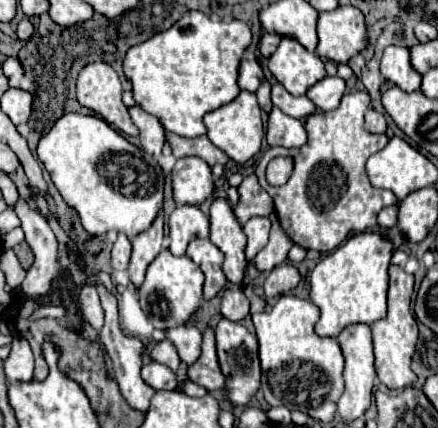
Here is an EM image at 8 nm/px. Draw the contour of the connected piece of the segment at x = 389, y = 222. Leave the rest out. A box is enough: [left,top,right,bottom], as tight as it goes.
[378,207,398,229]

